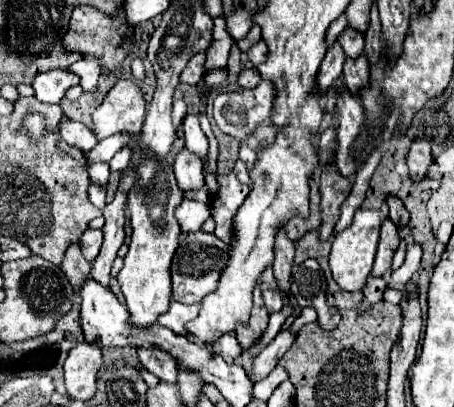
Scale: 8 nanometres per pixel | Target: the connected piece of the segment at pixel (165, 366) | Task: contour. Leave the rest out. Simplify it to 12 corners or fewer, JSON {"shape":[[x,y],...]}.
{"shape":[[138,348],[142,366],[160,380],[176,380],[178,364],[164,350]]}

